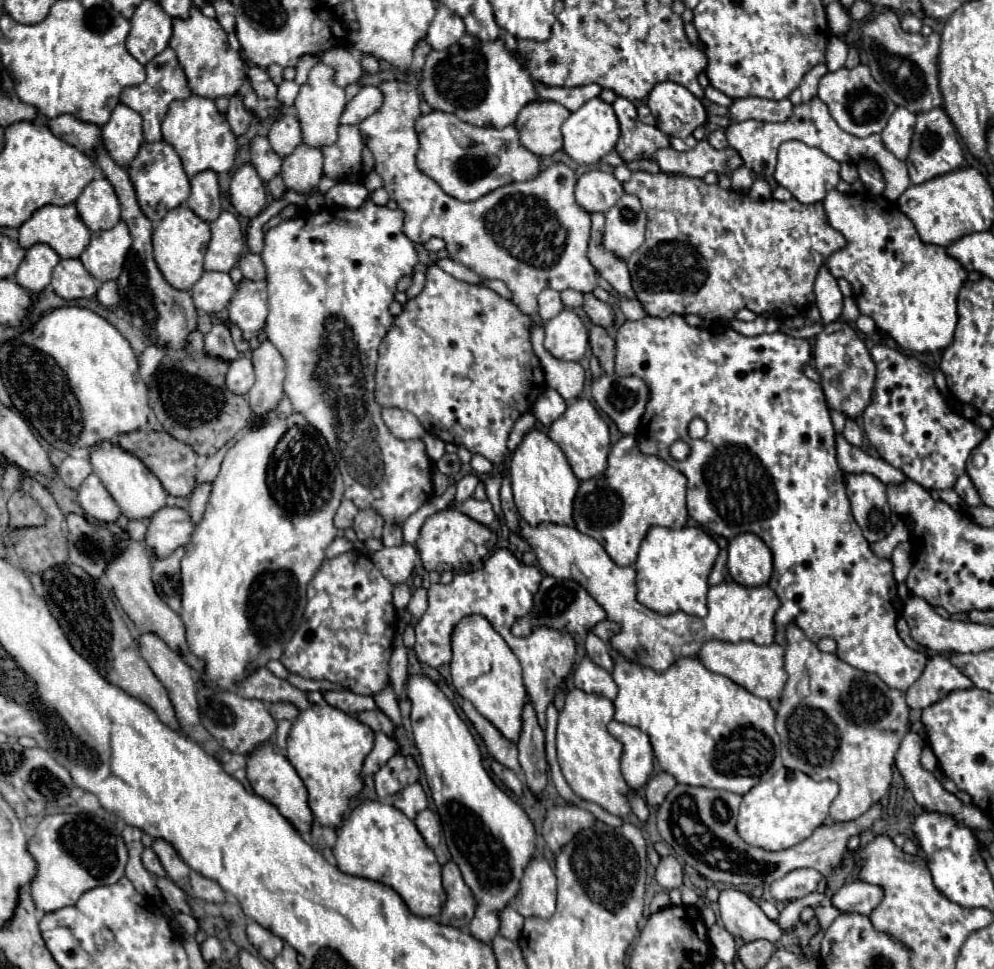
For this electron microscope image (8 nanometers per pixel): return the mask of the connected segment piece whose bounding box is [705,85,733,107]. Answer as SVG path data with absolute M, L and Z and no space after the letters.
M707 85L707 87L705 87L705 99L713 101L713 103L717 103L717 105L723 105L723 107L729 107L729 105L731 105L731 101L733 101L733 99L729 99L725 93L721 93L721 91L713 89L711 85Z

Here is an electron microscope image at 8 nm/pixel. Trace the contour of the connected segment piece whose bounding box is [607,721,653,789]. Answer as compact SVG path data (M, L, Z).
M611 721L607 729L623 743L621 772L625 781L633 789L643 787L653 775L653 749L649 737L641 729L619 721Z

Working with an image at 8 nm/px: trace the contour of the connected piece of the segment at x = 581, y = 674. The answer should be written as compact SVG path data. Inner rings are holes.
M585 657L579 663L579 667L575 669L575 687L585 693L595 693L595 695L607 697L611 701L617 697L617 685L615 685L611 673L597 667L589 657Z

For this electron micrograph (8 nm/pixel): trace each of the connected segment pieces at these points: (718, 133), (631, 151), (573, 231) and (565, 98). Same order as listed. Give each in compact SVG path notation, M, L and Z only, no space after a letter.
M715 129L715 131L709 135L709 143L711 143L715 149L719 149L719 151L723 151L723 149L727 149L727 147L729 147L727 137L725 137L725 131L723 131L723 129Z
M617 97L613 101L613 109L615 109L615 115L621 125L621 137L619 137L615 149L623 161L627 161L627 163L641 161L641 159L651 161L651 157L657 149L671 147L669 137L665 133L661 133L659 127L655 127L655 125L645 127L643 123L637 121L637 109L629 99Z
M385 81L379 89L385 101L359 129L375 157L375 171L381 175L385 191L405 213L403 233L413 243L425 243L431 235L441 237L447 243L449 259L459 261L483 279L503 281L513 293L513 303L527 315L537 313L537 295L543 289L563 291L569 287L581 293L593 291L597 287L595 269L615 291L635 297L625 261L601 249L605 215L589 215L577 205L573 197L577 177L567 165L553 163L545 167L537 179L509 183L473 203L463 203L447 195L415 165L419 147L415 119L421 115L419 91L405 81Z
M535 81L535 89L537 89L539 101L555 101L555 103L561 103L563 107L567 107L569 111L577 111L585 101L597 97L603 87L583 85L583 87L569 89L569 87L549 87L549 85L541 85L539 81Z

